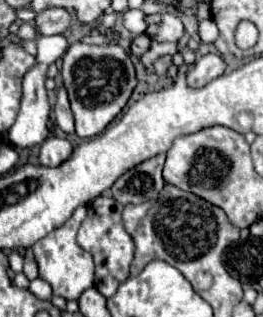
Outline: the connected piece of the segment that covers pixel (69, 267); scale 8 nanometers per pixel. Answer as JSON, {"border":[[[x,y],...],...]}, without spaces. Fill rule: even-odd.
{"border":[[[77,207],[75,213],[67,219],[67,223],[63,223],[53,233],[49,233],[43,241],[33,245],[35,261],[37,261],[37,267],[39,267],[39,277],[51,285],[53,295],[59,295],[67,301],[71,301],[71,299],[77,301],[85,289],[95,285],[93,259],[91,259],[91,255],[87,255],[87,251],[83,251],[75,243],[77,229],[79,229],[81,221],[85,219],[85,215],[87,215],[87,207]]]}

